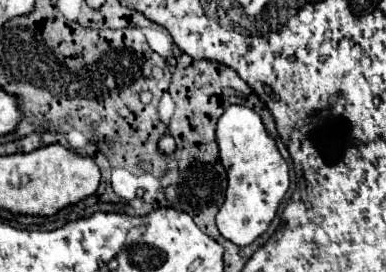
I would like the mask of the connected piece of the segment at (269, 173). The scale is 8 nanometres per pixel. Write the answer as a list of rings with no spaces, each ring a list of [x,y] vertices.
[[[241,104],[229,106],[219,118],[217,144],[229,180],[225,202],[217,214],[217,228],[223,238],[237,246],[247,246],[259,238],[275,218],[277,208],[289,190],[289,166],[279,154],[261,116]]]

